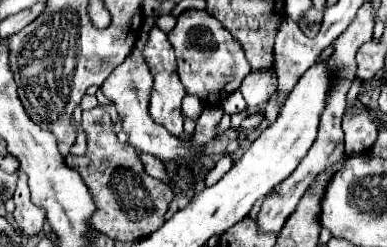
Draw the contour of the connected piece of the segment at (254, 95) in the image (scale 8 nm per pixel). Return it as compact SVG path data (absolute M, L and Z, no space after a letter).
M251 71L243 79L239 91L247 101L247 107L255 109L267 103L267 99L277 91L277 75L273 71Z

